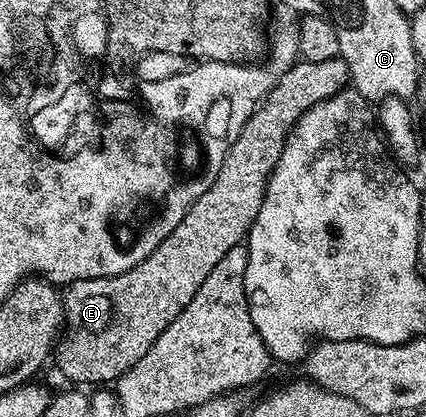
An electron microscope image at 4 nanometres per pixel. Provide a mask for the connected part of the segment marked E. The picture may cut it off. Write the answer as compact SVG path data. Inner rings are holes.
M341 58L328 62L299 59L297 64L293 64L281 76L278 85L262 99L248 122L244 122L240 134L222 159L218 176L212 186L208 186L208 190L204 190L204 194L196 198L180 226L176 226L172 234L163 236L154 244L152 254L147 260L119 276L88 278L65 285L62 292L64 331L52 349L52 360L58 363L59 370L74 383L71 385L106 386L109 385L106 384L109 380L110 383L117 382L125 372L136 366L136 362L140 362L140 358L144 358L144 354L148 354L148 350L152 350L156 338L160 338L160 334L164 334L164 330L168 330L168 326L176 322L184 306L188 306L188 302L196 298L196 290L204 286L204 278L212 274L212 266L216 266L216 262L220 262L220 258L224 258L228 250L239 247L250 235L252 222L256 222L256 214L260 214L270 176L280 162L280 154L295 122L308 110L312 110L312 106L332 98L332 94L341 92L349 84L350 71Z

